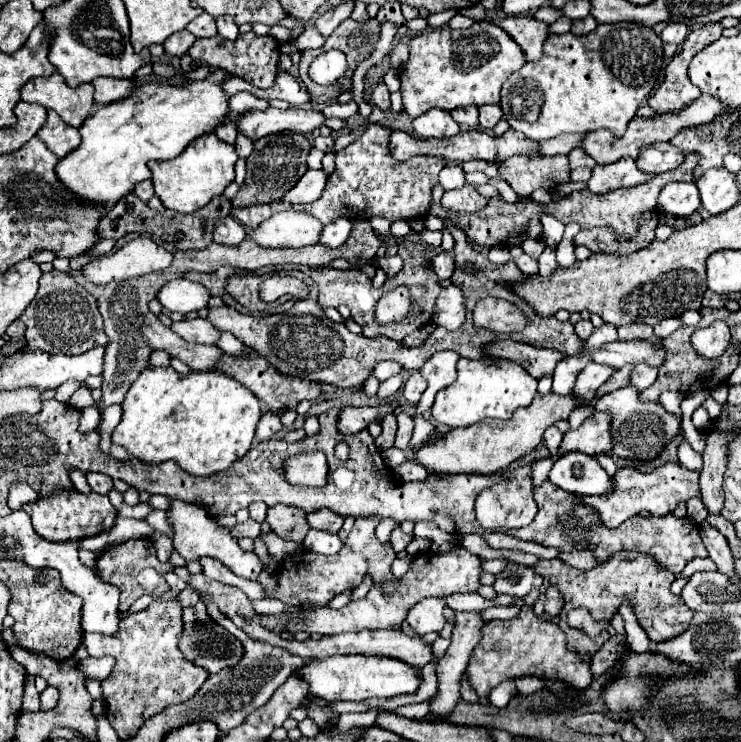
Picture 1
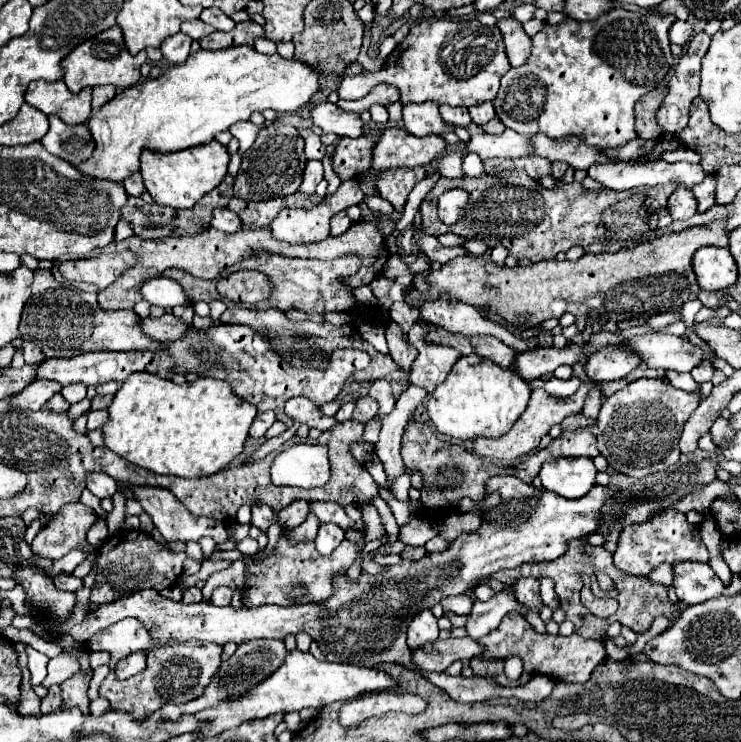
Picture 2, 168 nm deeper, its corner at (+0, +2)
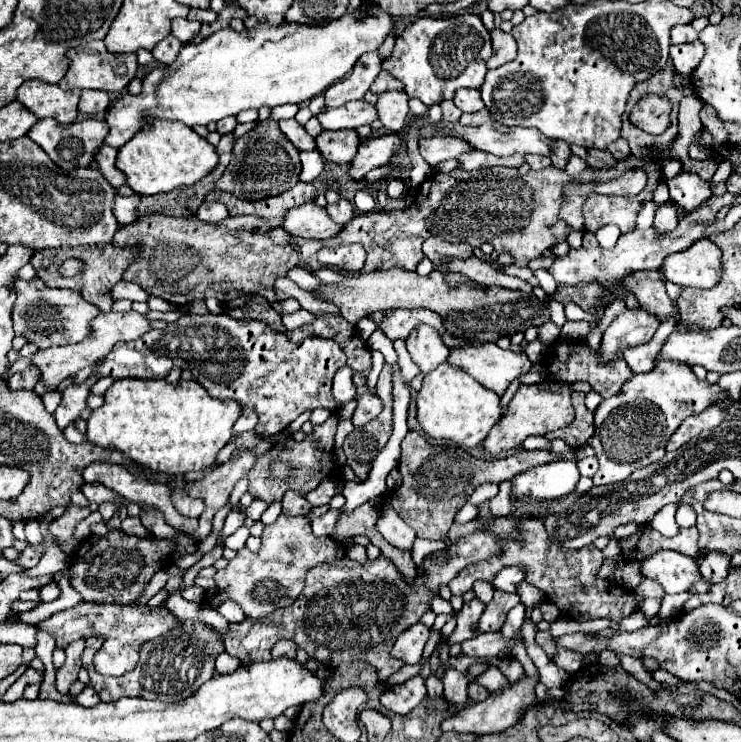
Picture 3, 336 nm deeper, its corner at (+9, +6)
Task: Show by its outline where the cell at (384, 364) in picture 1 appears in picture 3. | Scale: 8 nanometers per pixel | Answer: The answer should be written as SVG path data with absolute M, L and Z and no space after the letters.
M365 392L357 398L357 410L353 414L353 424L355 426L365 426L369 420L373 420L381 410L383 410L383 400L375 392Z

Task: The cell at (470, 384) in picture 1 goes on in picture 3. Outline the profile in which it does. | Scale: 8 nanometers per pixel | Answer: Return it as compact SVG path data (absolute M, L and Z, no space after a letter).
M443 362L431 374L425 376L423 388L417 394L417 420L427 436L453 440L463 446L479 446L489 430L501 418L501 398L481 386L475 378L463 372L459 366Z

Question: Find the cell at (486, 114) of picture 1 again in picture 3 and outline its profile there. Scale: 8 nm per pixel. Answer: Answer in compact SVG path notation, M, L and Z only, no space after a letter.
M465 88L457 90L453 102L461 112L477 112L477 110L485 108L485 104L481 100L481 94L477 90L465 90Z

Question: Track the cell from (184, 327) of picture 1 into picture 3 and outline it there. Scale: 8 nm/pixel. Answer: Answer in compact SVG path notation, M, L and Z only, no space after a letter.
M105 312L99 314L93 322L91 322L91 338L85 338L83 342L77 344L69 344L69 346L57 346L57 348L47 348L47 350L37 350L31 356L31 362L35 366L41 368L41 382L47 388L57 388L63 380L67 380L69 376L77 374L79 370L83 370L85 366L93 366L97 362L97 358L103 358L103 354L107 354L107 350L111 350L111 346L115 346L115 342L131 342L139 336L143 336L145 332L151 330L151 320L139 312Z

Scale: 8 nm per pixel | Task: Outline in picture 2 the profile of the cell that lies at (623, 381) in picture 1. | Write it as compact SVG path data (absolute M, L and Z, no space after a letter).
M582 384L578 388L578 392L574 396L568 396L568 398L556 398L556 396L550 396L546 390L538 388L538 390L532 390L530 394L530 400L528 400L528 408L526 412L516 420L516 424L512 426L512 430L500 438L480 438L474 442L474 454L478 456L484 456L484 458L498 458L498 460L514 460L514 458L520 458L524 454L528 454L530 450L534 450L542 436L548 434L548 430L554 426L554 424L560 424L564 418L572 416L572 414L578 414L584 406L584 398L586 398L586 392L588 392L588 386Z

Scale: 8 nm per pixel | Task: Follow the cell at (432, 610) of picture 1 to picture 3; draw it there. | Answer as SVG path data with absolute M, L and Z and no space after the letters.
M417 622L397 638L397 642L391 648L391 656L405 660L405 664L419 664L427 640L429 640L429 628Z

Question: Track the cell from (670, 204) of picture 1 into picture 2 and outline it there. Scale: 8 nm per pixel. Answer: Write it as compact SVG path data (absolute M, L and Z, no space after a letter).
M682 186L676 188L668 198L668 210L672 220L688 220L692 214L696 214L694 194Z

